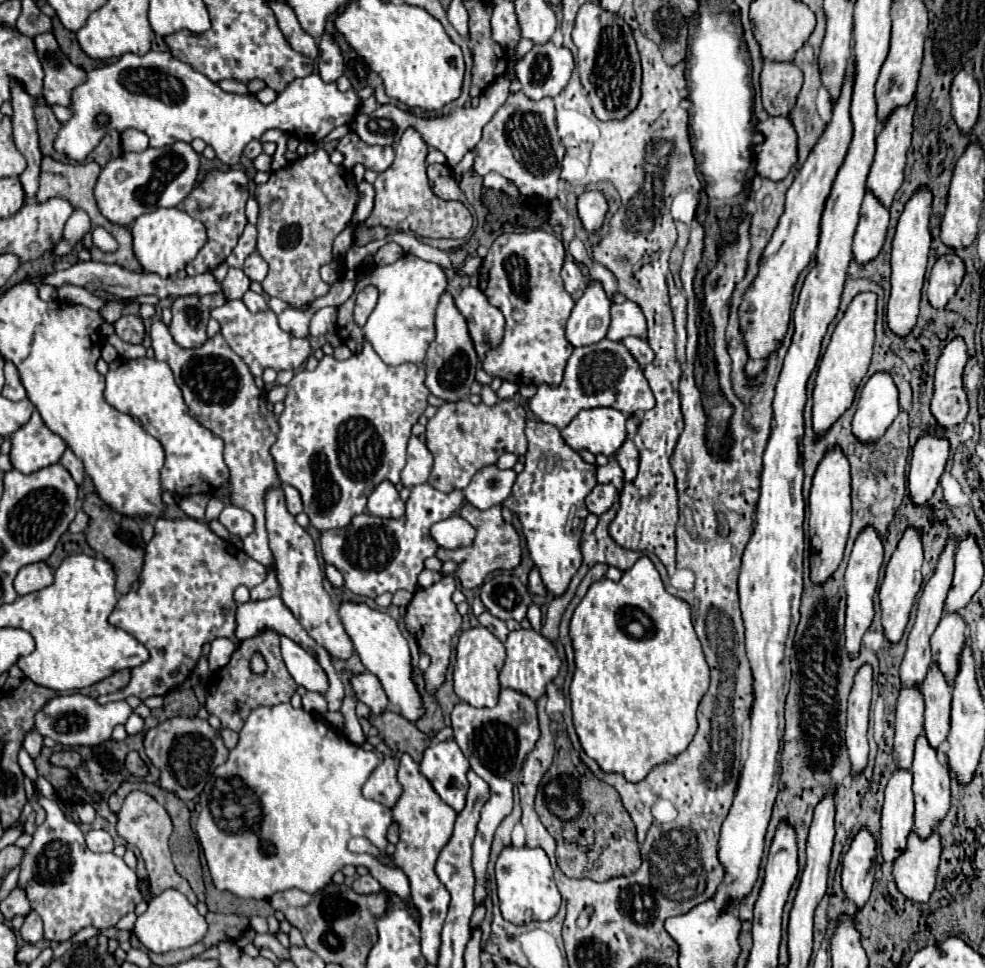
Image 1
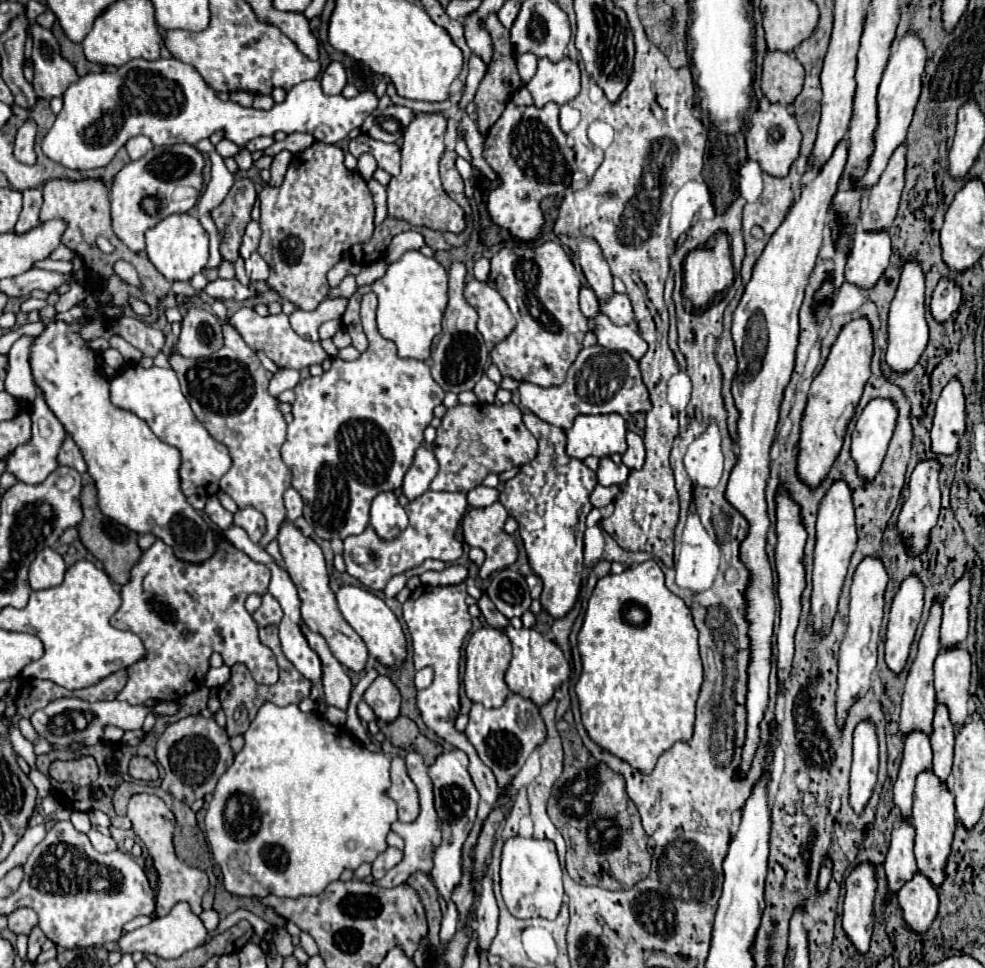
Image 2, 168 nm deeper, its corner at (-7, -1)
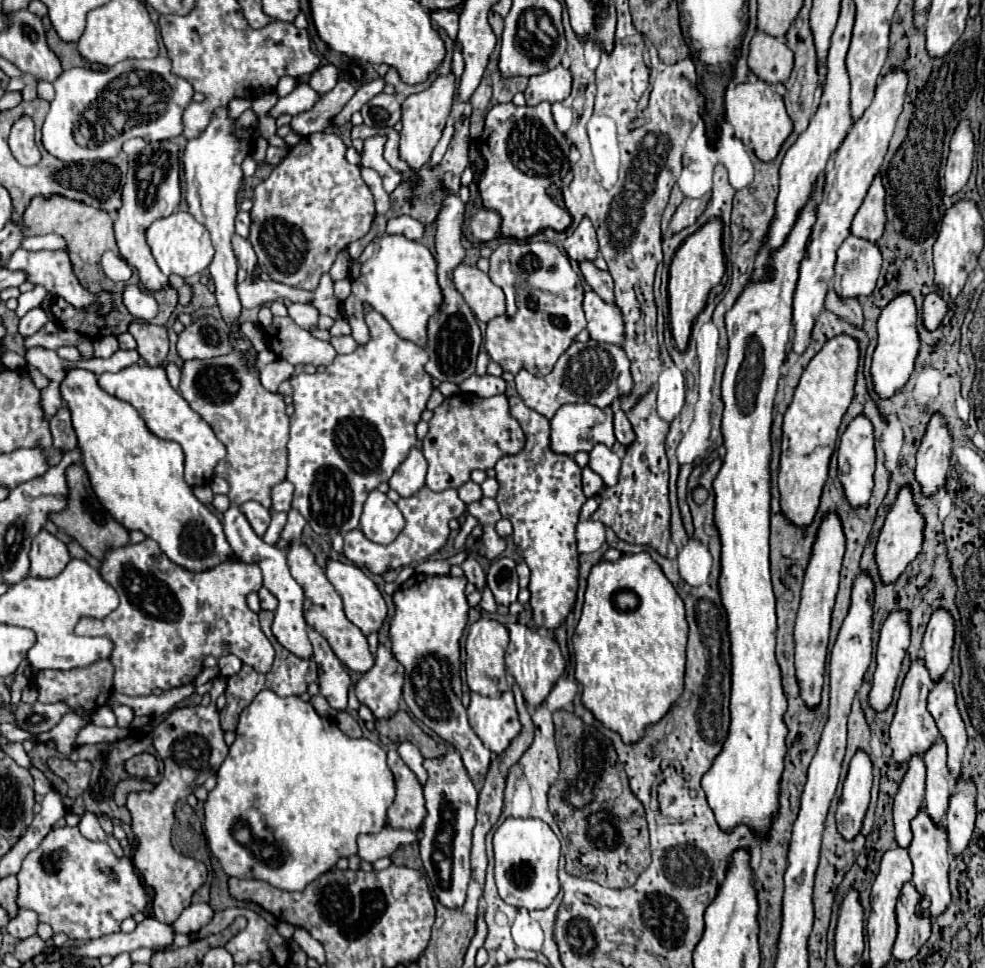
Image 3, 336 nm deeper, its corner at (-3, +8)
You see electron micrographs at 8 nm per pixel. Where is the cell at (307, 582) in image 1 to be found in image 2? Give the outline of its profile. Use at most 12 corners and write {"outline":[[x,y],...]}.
{"outline":[[291,522],[279,540],[301,616],[345,668],[365,670],[363,638],[343,620],[321,548]]}

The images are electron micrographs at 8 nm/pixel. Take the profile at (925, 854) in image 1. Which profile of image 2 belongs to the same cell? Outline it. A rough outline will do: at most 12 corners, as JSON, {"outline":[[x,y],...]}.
{"outline":[[919,876],[897,894],[903,920],[927,932],[937,916],[937,888]]}

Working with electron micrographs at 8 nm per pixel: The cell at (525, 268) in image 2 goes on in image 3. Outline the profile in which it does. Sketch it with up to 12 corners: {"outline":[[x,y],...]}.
{"outline":[[501,243],[489,277],[507,313],[485,351],[503,371],[551,373],[587,323],[557,245]]}

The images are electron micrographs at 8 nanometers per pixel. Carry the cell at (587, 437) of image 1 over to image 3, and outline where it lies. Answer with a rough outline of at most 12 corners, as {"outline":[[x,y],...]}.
{"outline":[[563,405],[551,419],[551,449],[575,455],[613,447],[613,411]]}

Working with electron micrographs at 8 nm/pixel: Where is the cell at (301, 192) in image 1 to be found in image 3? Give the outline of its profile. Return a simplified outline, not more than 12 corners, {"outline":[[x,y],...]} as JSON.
{"outline":[[335,133],[255,187],[249,241],[315,291],[369,233],[373,195]]}

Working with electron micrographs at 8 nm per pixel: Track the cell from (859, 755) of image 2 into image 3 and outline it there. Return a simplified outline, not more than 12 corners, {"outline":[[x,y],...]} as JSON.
{"outline":[[859,749],[849,763],[837,829],[853,839],[869,807],[871,759]]}

